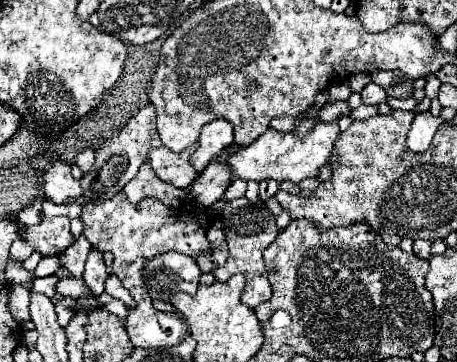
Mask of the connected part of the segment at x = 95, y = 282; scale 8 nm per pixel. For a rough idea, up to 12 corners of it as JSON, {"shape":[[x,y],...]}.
{"shape":[[91,248],[83,280],[95,296],[103,294],[109,272],[103,252]]}

